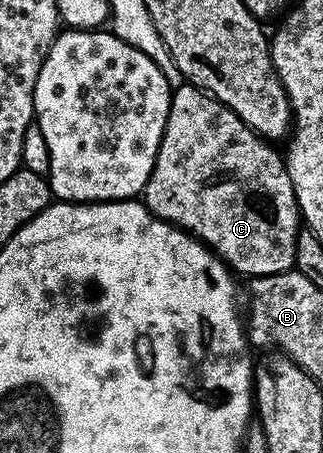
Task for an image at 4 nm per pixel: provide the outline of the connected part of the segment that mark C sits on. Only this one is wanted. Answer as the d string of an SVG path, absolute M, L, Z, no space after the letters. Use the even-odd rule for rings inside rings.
M184 84L171 95L171 111L167 117L167 127L163 133L161 148L157 152L157 160L153 164L153 172L141 195L142 201L151 213L156 214L161 220L170 222L171 225L186 230L194 238L198 238L208 250L218 254L236 275L247 274L246 276L251 278L260 278L277 272L285 272L295 265L295 245L298 243L301 231L301 215L299 202L295 198L295 189L289 180L289 172L284 159L280 151L278 154L271 146L274 145L268 144L255 131L250 130L231 109L211 97L206 90L198 90L195 86Z

